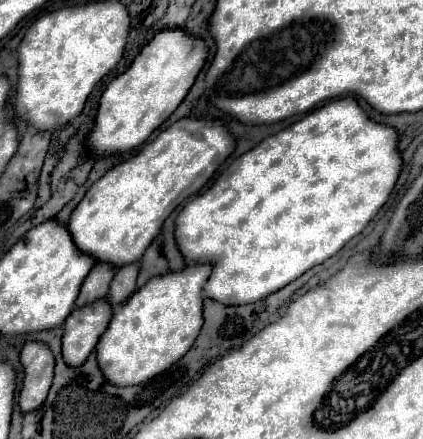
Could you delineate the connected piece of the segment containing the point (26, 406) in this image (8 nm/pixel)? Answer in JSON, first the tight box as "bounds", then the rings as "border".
{"bounds":[18,341,54,415],"border":[[[28,341],[22,347],[20,353],[20,365],[22,365],[22,389],[18,397],[18,405],[22,415],[36,411],[52,385],[52,371],[54,371],[54,359],[48,347],[36,341]]]}

